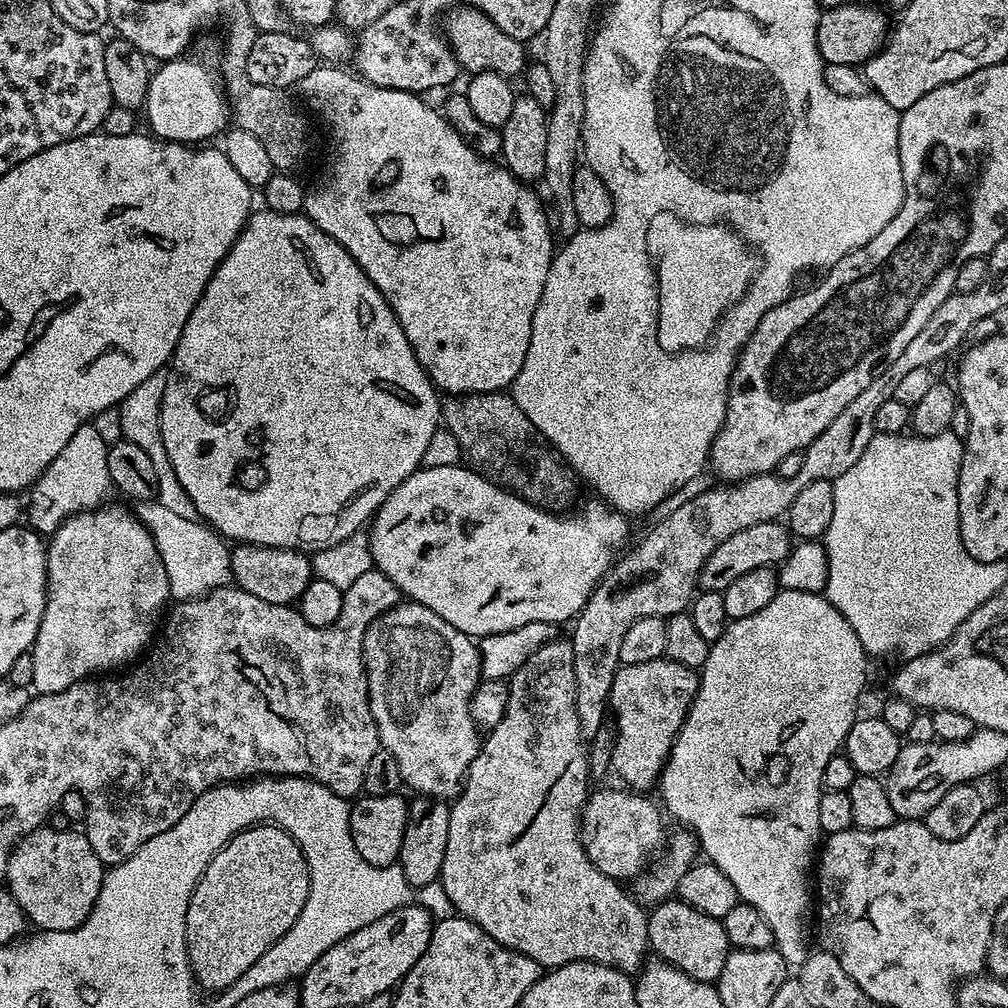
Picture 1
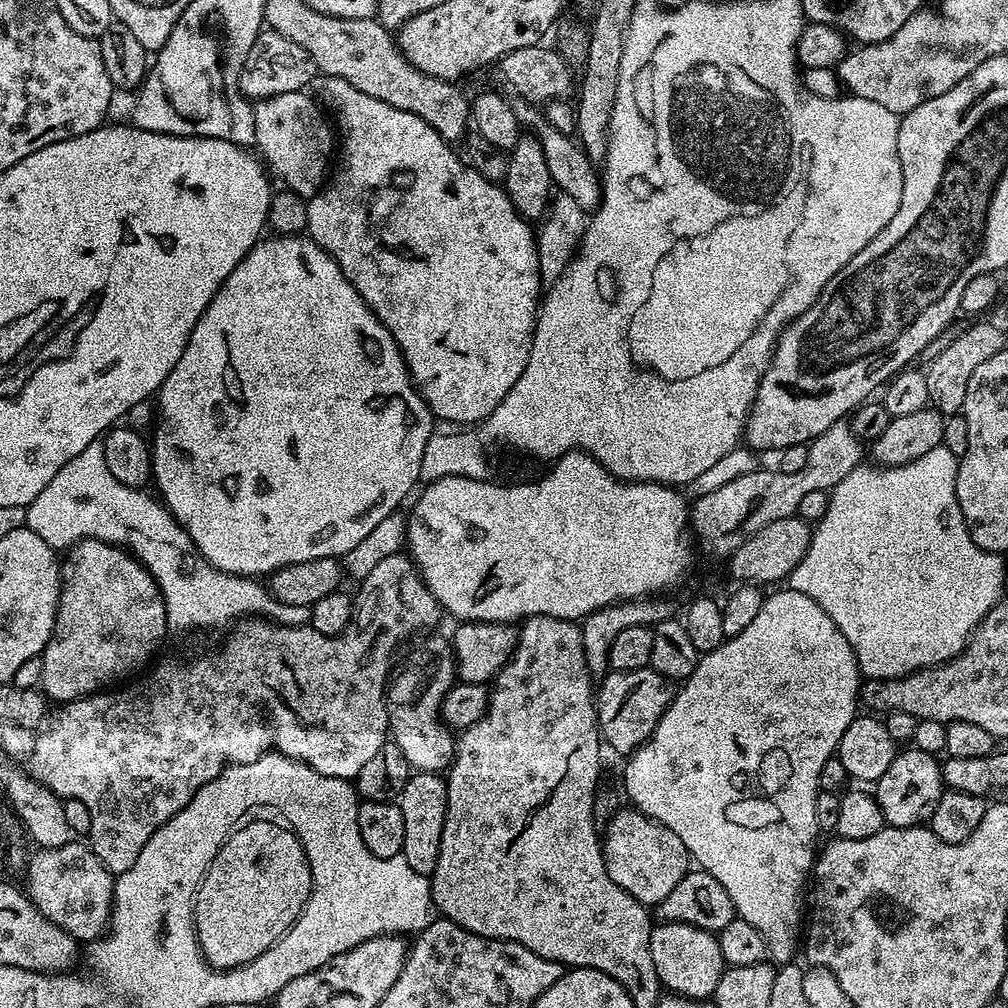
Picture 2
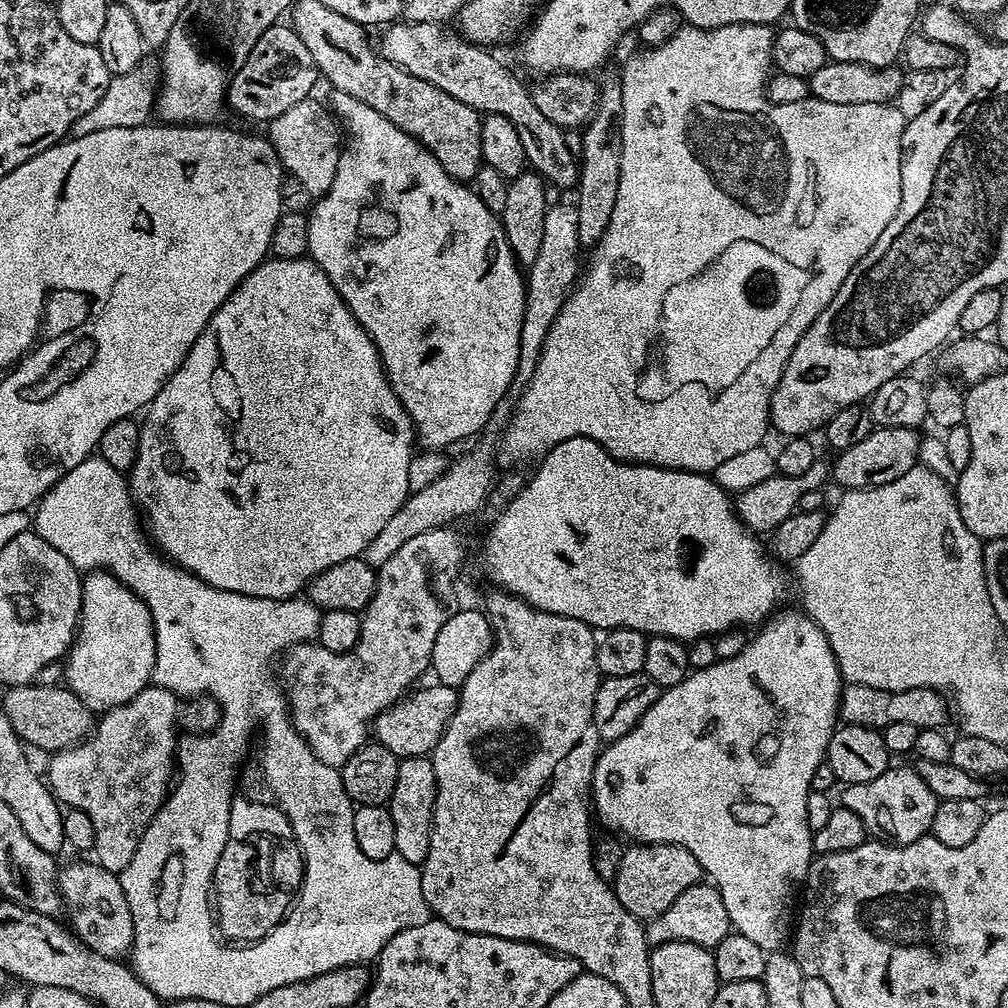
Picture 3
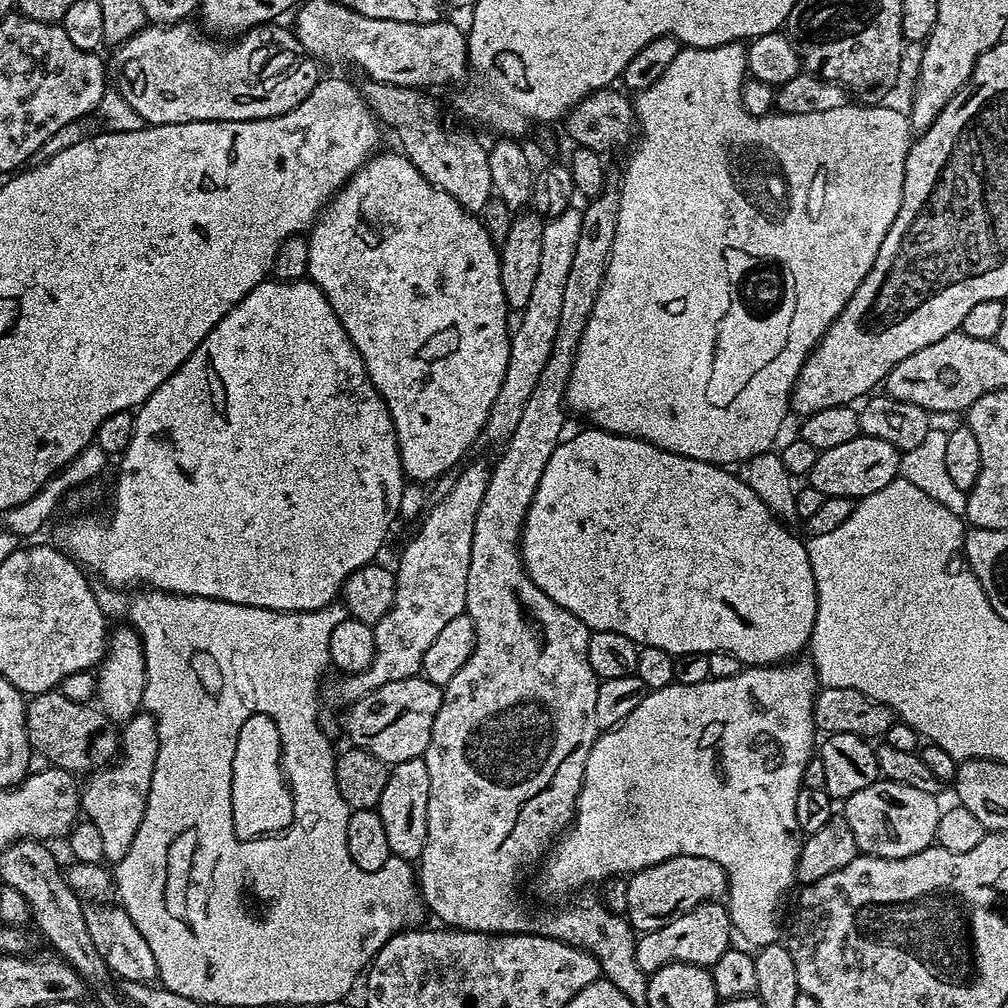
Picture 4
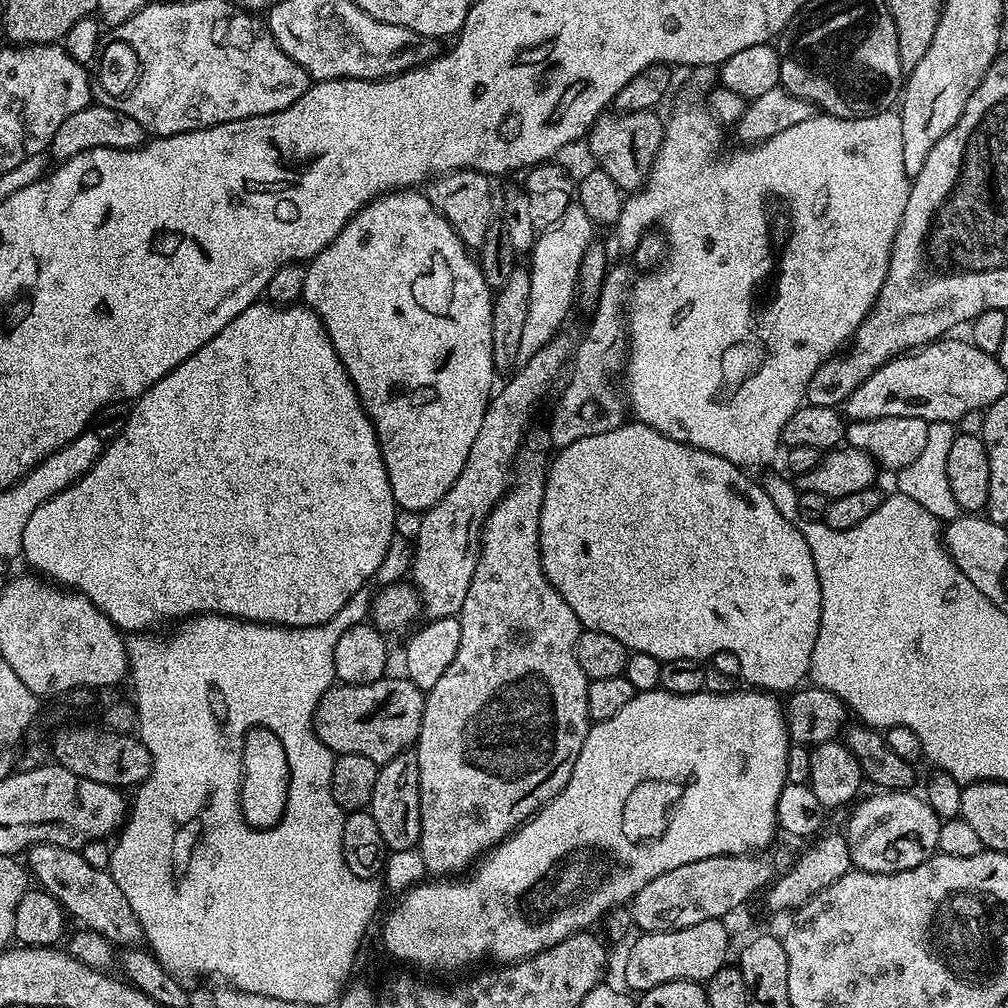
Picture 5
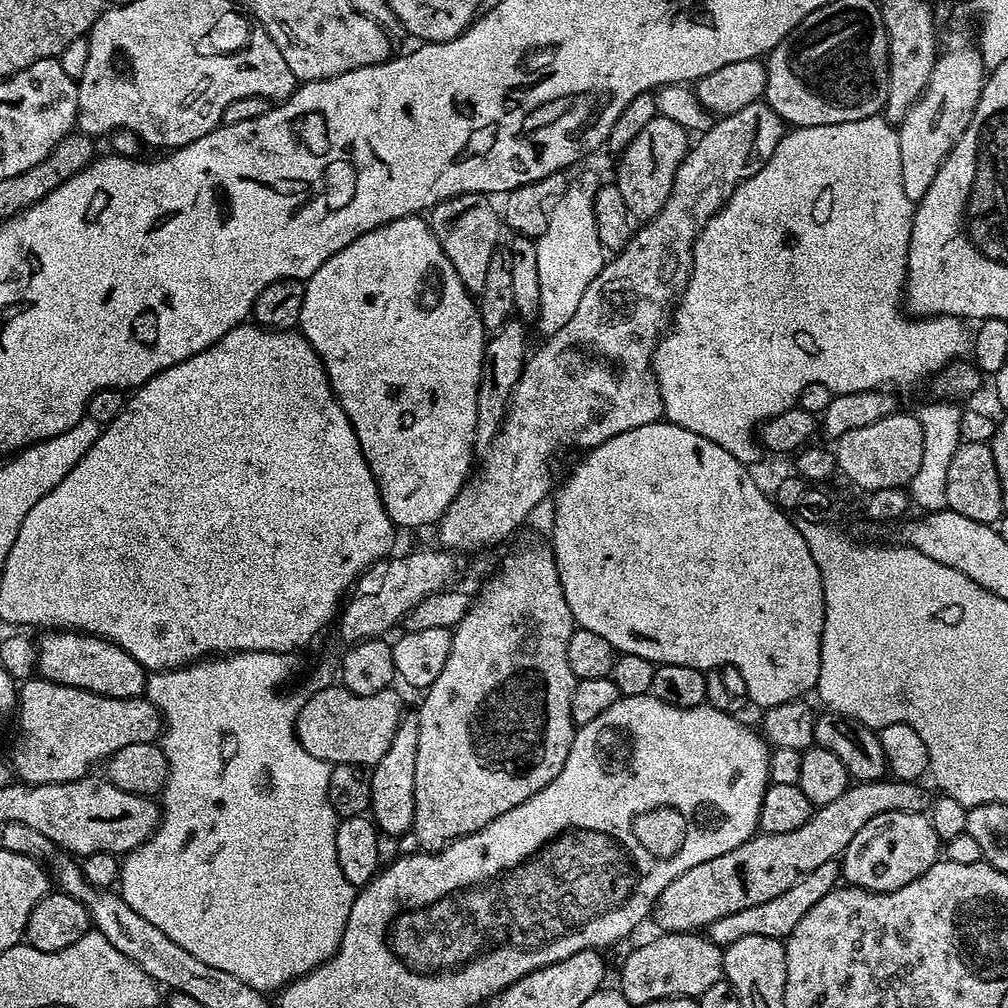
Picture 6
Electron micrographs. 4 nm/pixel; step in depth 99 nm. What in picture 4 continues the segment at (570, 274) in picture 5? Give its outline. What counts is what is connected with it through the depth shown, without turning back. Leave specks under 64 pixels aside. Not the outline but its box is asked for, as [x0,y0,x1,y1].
[483,206,582,446]

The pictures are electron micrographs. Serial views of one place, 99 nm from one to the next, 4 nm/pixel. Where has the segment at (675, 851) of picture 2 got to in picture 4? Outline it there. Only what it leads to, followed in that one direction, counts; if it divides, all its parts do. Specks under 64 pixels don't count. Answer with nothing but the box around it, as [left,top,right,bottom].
[626,856,728,933]

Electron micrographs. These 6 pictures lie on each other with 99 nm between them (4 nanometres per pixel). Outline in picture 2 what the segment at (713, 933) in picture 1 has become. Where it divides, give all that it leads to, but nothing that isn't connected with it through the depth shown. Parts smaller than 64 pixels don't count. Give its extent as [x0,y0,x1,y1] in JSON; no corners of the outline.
[650,920,725,1000]

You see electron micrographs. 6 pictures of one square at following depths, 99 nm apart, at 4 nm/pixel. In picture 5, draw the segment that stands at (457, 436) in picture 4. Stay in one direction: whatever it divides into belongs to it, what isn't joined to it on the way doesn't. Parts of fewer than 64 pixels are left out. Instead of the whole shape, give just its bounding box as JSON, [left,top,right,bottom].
[303,190,498,514]

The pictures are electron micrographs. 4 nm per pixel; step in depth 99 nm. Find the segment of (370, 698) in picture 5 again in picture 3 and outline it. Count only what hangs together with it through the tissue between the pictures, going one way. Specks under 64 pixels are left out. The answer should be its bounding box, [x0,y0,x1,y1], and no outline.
[374,682,457,756]

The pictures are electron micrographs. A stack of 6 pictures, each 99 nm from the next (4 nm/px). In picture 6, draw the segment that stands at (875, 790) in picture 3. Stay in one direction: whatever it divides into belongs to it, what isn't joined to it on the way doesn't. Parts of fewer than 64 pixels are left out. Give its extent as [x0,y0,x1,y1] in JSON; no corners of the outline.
[842,812,942,892]

